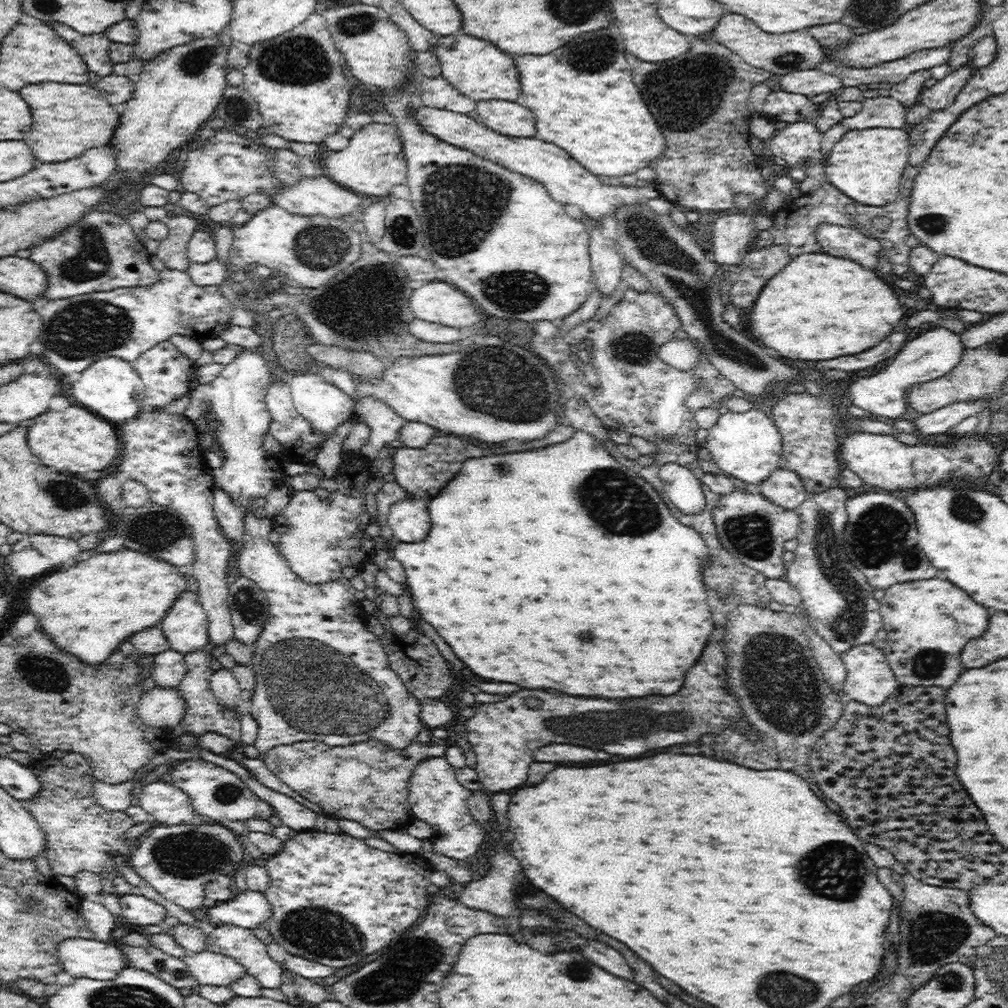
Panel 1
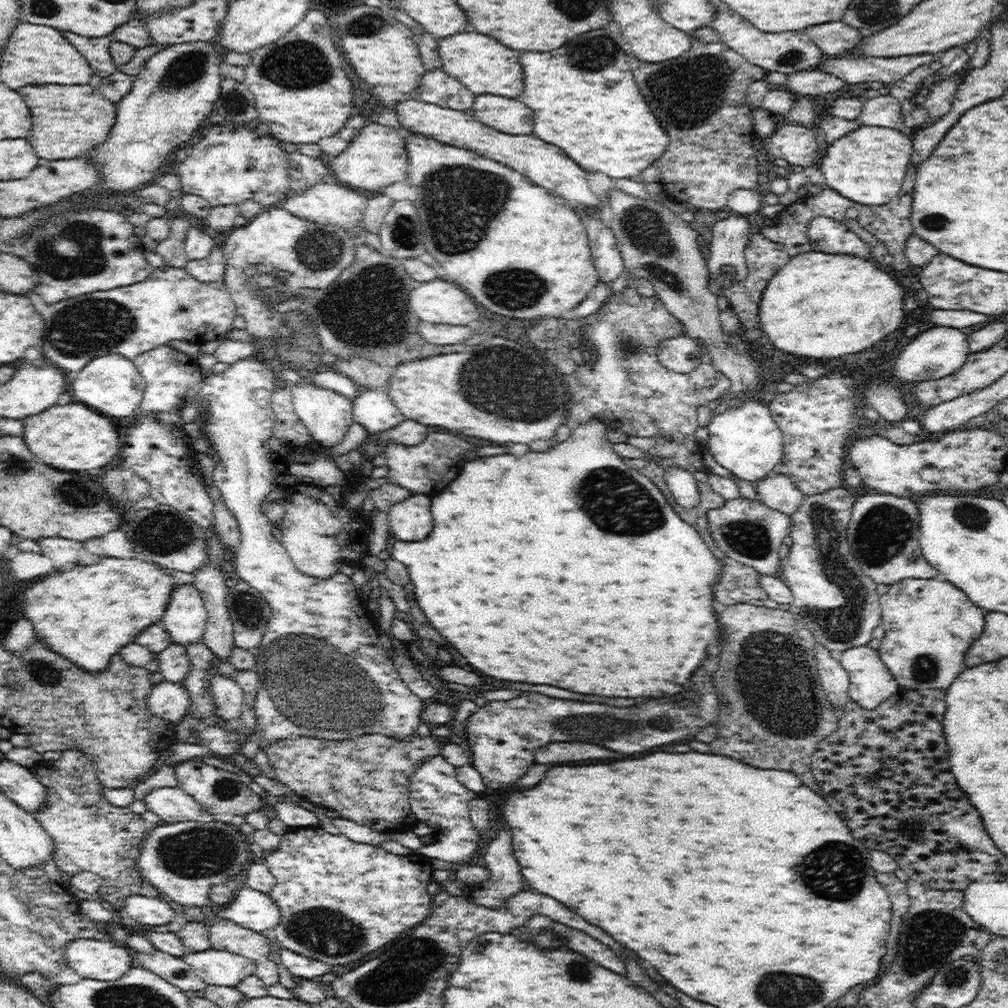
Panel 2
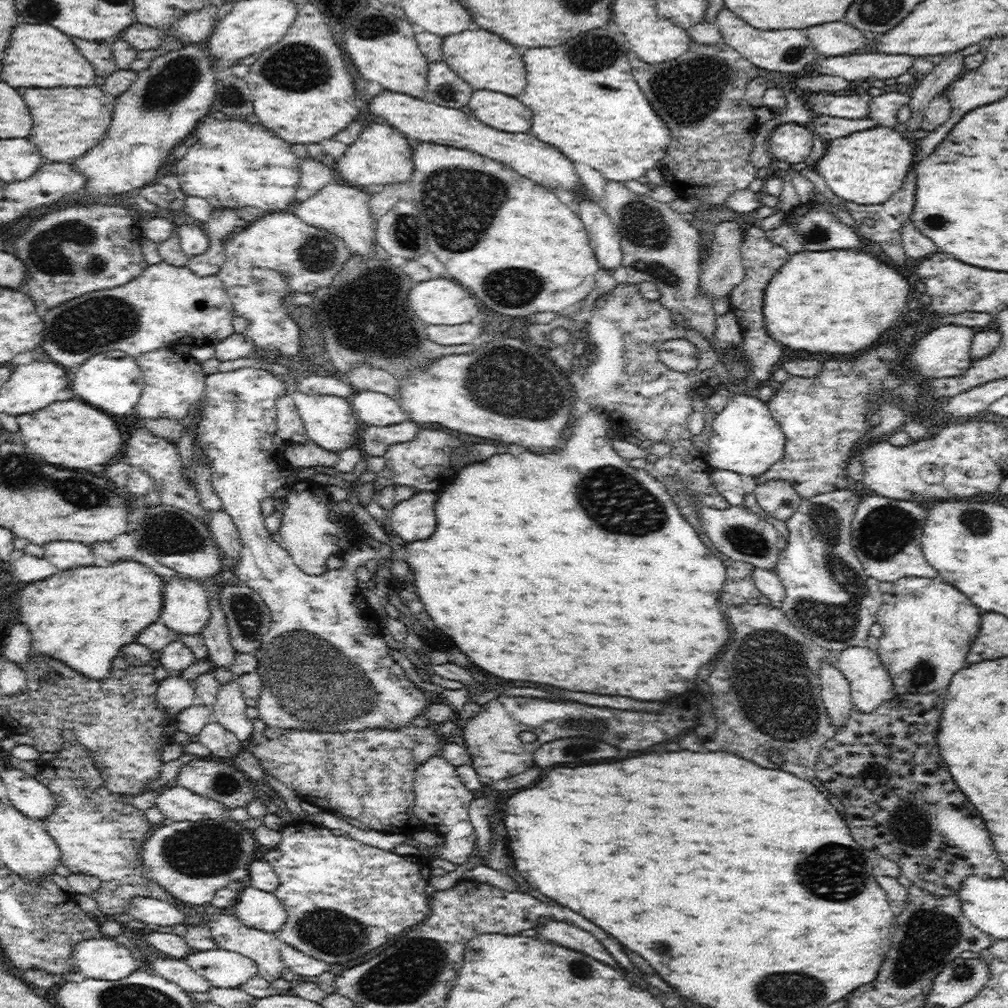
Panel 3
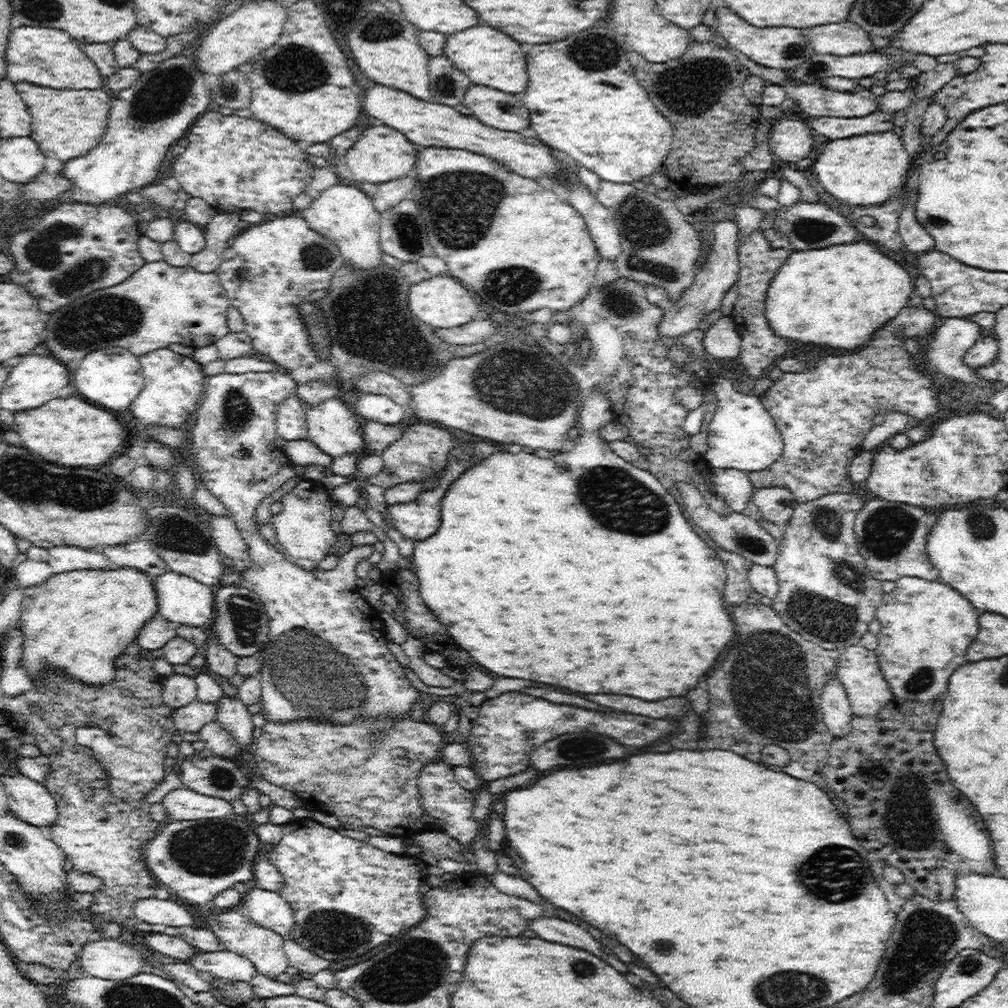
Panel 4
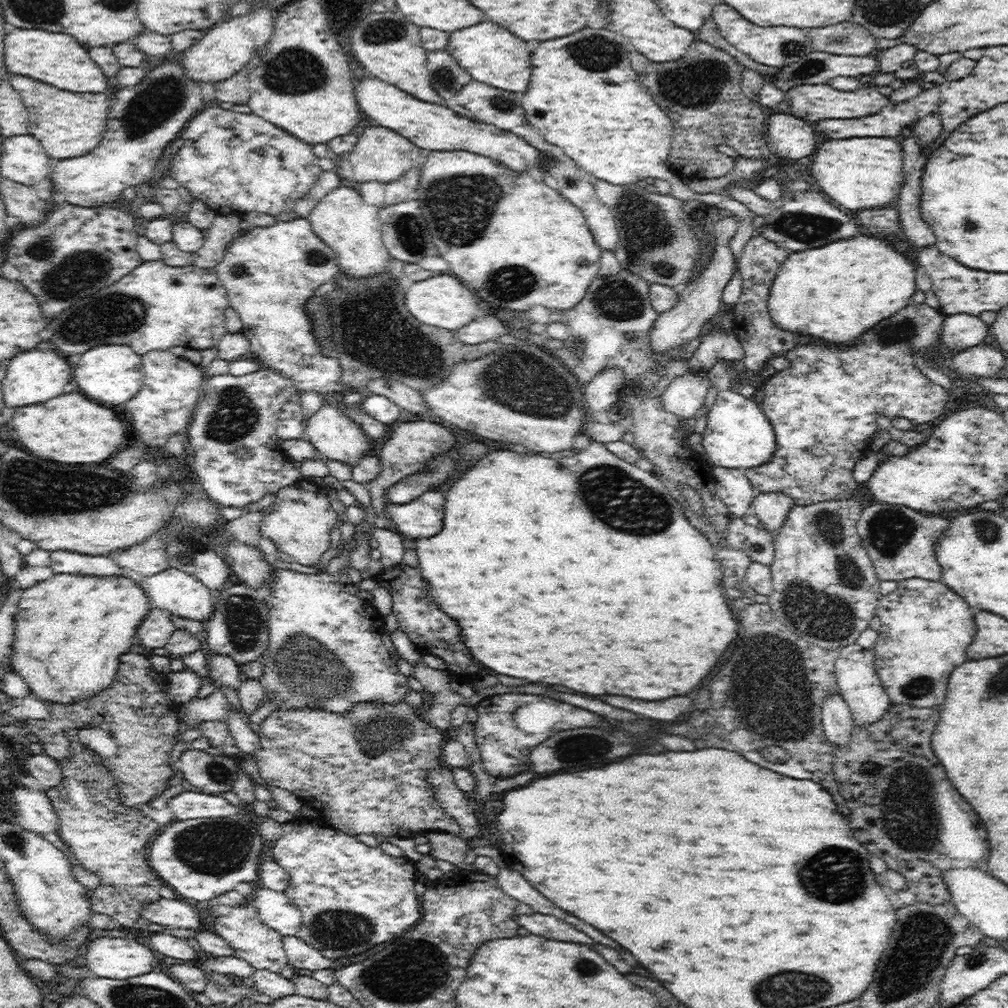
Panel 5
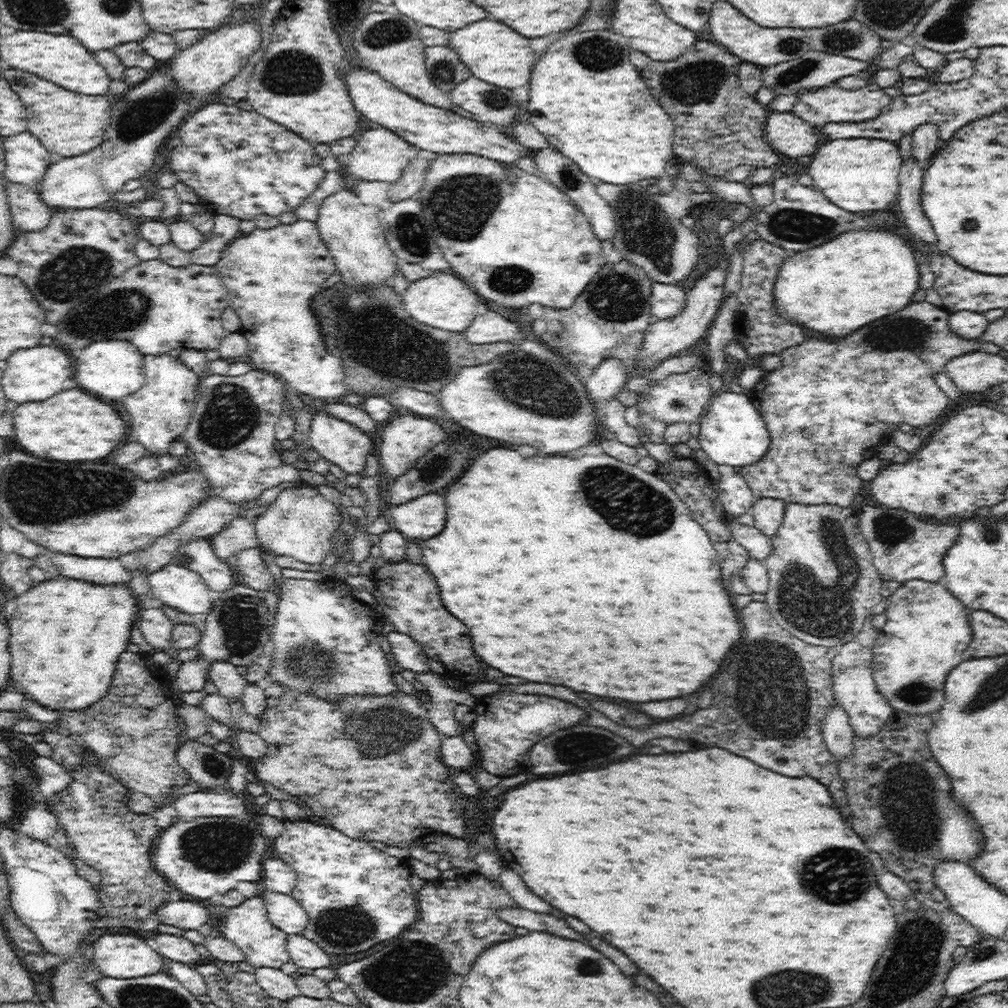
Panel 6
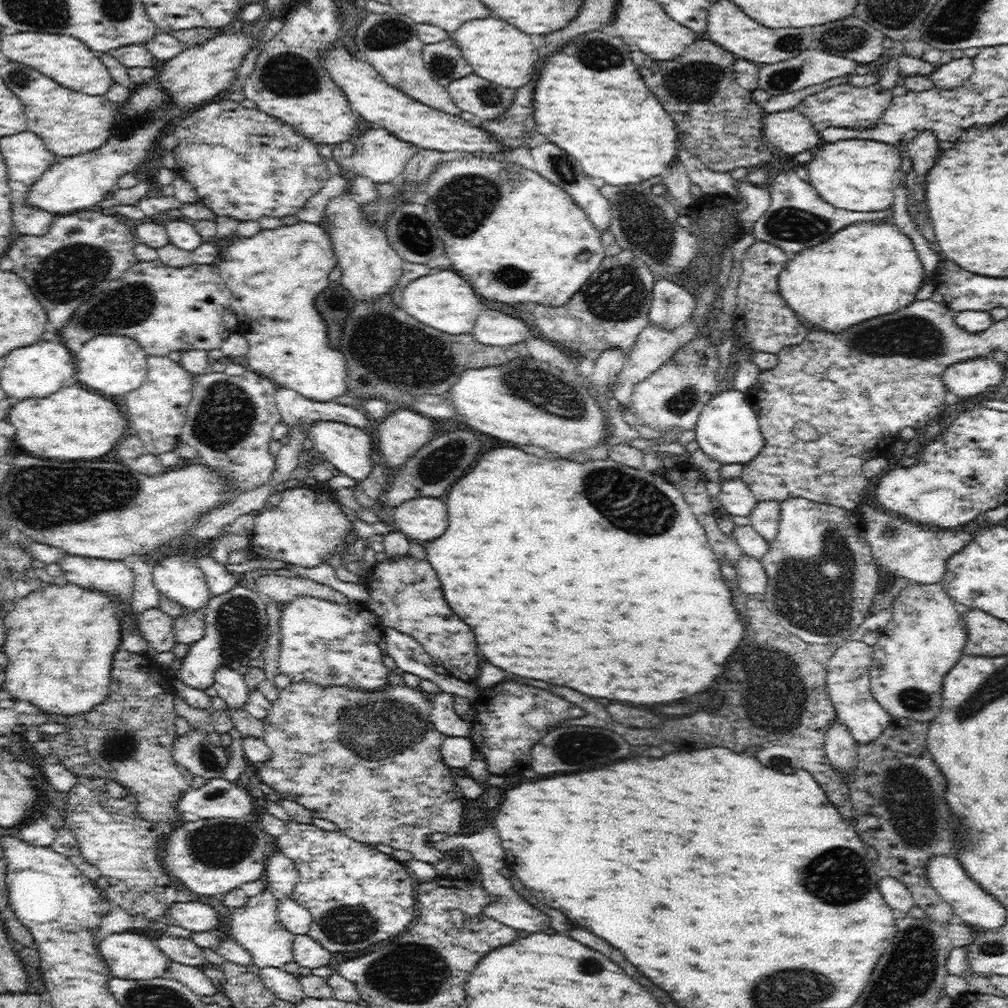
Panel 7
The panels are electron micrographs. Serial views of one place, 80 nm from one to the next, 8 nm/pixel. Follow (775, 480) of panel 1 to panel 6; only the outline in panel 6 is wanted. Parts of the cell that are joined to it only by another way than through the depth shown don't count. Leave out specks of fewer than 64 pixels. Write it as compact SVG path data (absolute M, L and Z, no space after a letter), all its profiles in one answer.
M774 497L757 499L750 510L755 520L754 526L766 536L774 536L782 524L786 504L786 501Z

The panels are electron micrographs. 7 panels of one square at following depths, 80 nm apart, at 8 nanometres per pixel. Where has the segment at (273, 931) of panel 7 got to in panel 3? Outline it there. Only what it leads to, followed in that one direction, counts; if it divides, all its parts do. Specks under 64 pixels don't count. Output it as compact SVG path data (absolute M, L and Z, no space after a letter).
M232 910L225 914L217 915L209 925L218 949L239 952L251 958L256 963L257 974L270 983L281 977L281 972L285 964L281 957L282 942L276 933L246 926L241 920L237 919L237 916Z

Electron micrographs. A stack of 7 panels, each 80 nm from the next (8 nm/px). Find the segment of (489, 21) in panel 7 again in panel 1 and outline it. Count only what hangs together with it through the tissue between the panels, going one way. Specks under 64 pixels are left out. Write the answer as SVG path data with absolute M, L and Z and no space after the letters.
M460 32L439 36L435 51L441 64L441 75L470 100L477 103L480 100L492 99L515 101L522 93L515 62L506 52L500 52L500 48L486 40L466 36Z

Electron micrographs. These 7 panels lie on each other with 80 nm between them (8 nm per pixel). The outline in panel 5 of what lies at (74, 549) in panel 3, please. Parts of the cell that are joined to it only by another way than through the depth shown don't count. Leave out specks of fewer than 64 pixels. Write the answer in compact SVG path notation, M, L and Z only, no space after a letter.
M52 551L51 569L55 574L120 576L116 559L110 555L85 555L72 551Z

